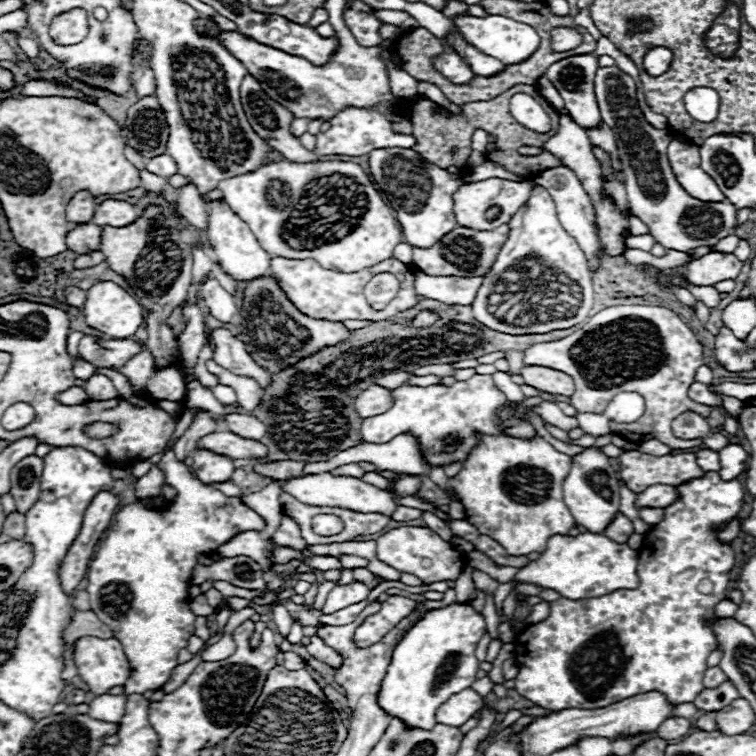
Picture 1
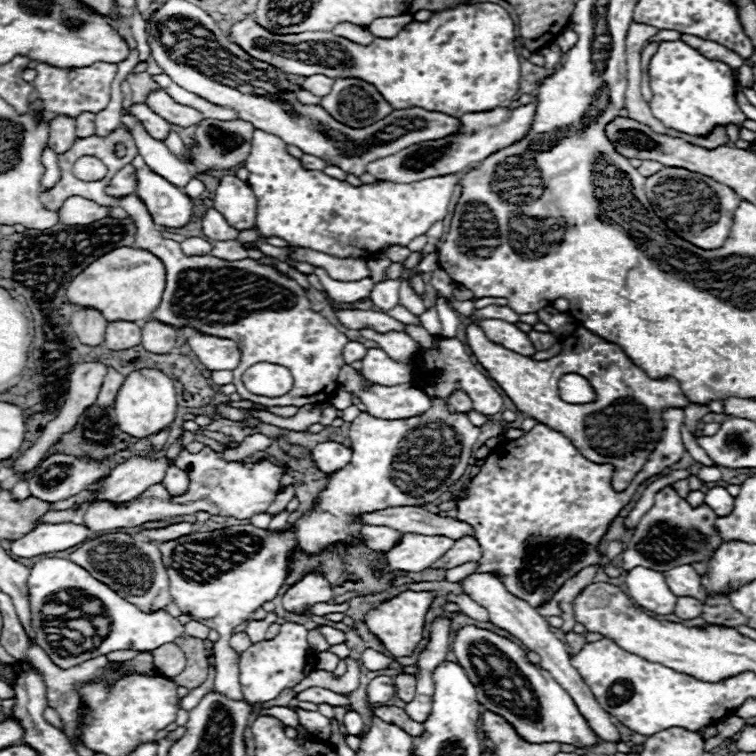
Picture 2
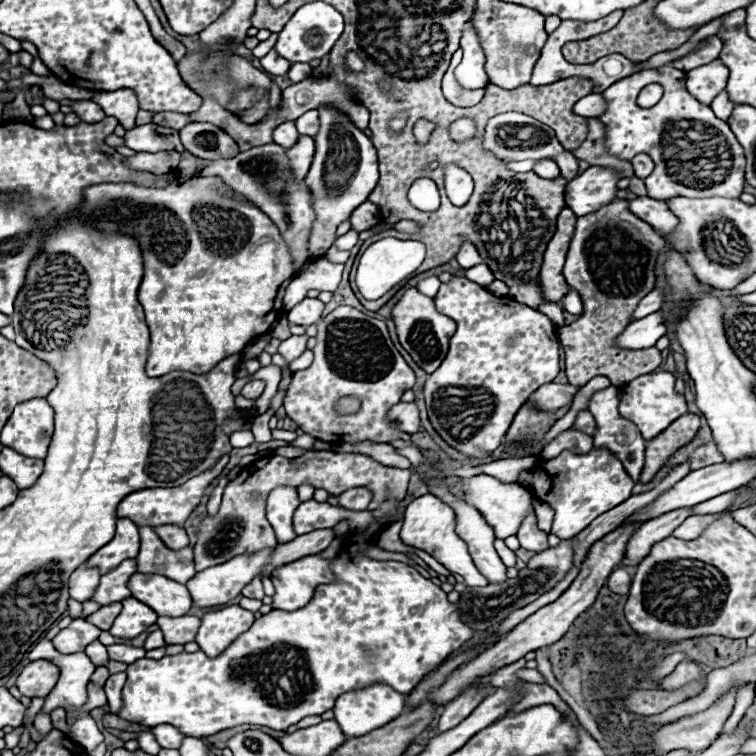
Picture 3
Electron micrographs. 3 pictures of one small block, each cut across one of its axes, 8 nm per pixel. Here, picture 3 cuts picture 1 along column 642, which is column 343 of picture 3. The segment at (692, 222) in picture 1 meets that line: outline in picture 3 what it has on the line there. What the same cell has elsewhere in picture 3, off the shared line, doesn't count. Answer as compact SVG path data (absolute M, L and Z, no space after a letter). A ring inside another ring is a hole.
M320 108L318 112L320 130L314 136L316 156L306 176L306 186L312 194L312 208L316 214L308 236L308 254L312 258L328 252L328 248L336 240L336 228L348 220L354 208L366 202L366 198L378 184L378 162L372 140L362 130L358 130L342 112L336 112L332 108Z

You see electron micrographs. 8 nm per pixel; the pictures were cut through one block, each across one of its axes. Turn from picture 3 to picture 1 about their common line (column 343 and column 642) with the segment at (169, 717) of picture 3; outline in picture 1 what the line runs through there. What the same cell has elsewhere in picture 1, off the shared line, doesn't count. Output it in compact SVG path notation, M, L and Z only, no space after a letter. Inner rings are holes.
M706 472L698 480L680 484L678 492L680 498L664 508L664 520L644 536L638 550L638 588L610 592L600 598L554 600L550 602L550 616L544 622L532 624L516 636L514 654L520 670L516 690L524 698L548 710L566 710L604 708L654 690L678 706L694 702L696 694L702 692L702 676L708 668L706 658L716 648L716 638L704 624L704 618L712 616L714 606L726 598L726 586L734 566L732 546L718 544L710 526L738 516L744 502L744 488L738 480L724 482L716 472Z

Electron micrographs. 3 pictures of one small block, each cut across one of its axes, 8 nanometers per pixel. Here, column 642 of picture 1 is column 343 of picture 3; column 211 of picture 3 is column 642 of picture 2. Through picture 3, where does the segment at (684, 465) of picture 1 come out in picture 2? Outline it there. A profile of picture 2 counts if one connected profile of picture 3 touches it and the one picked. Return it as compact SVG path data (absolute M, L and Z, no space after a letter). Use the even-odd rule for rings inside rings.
M672 486L662 488L654 496L654 506L640 518L638 528L626 542L624 568L630 570L634 566L646 566L650 570L666 572L680 564L690 564L692 560L708 562L714 550L722 544L722 538L714 530L716 514L710 506L702 504L700 508L692 508L686 500L682 500Z

